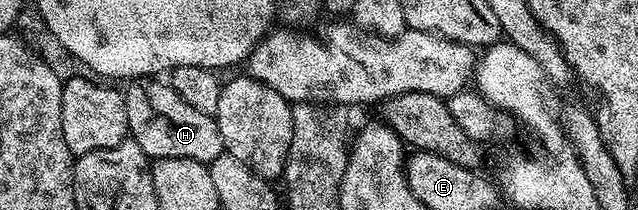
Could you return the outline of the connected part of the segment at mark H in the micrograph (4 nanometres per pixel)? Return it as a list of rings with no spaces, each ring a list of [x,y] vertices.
[[[139,78],[125,85],[124,95],[128,110],[129,139],[138,143],[147,158],[192,158],[209,165],[211,160],[223,155],[218,121],[200,110],[188,106],[176,90],[162,78]]]

